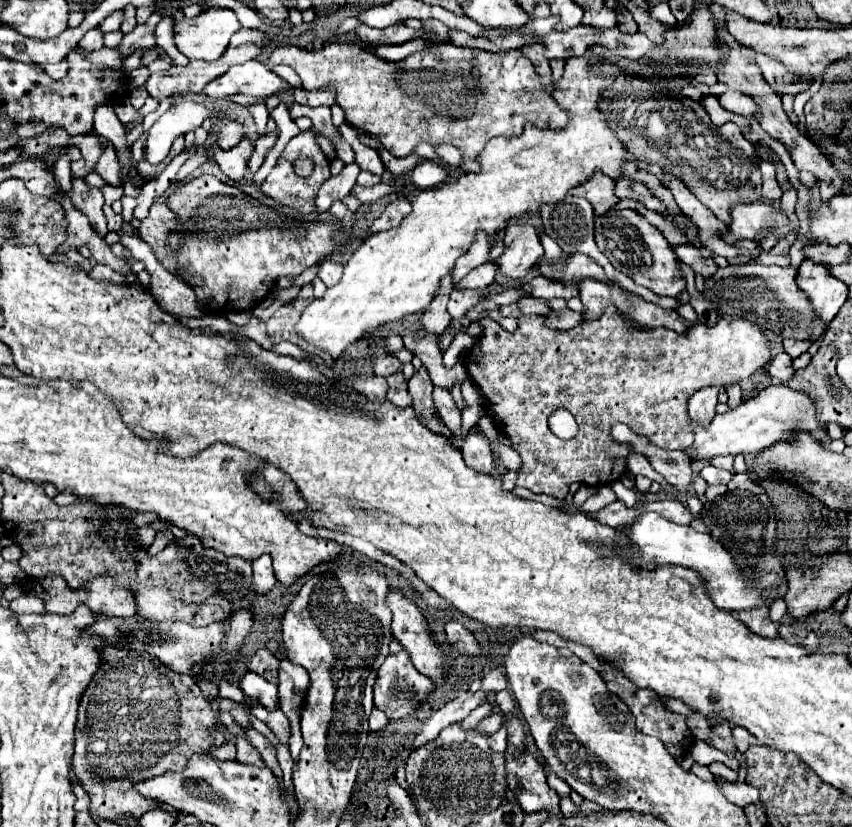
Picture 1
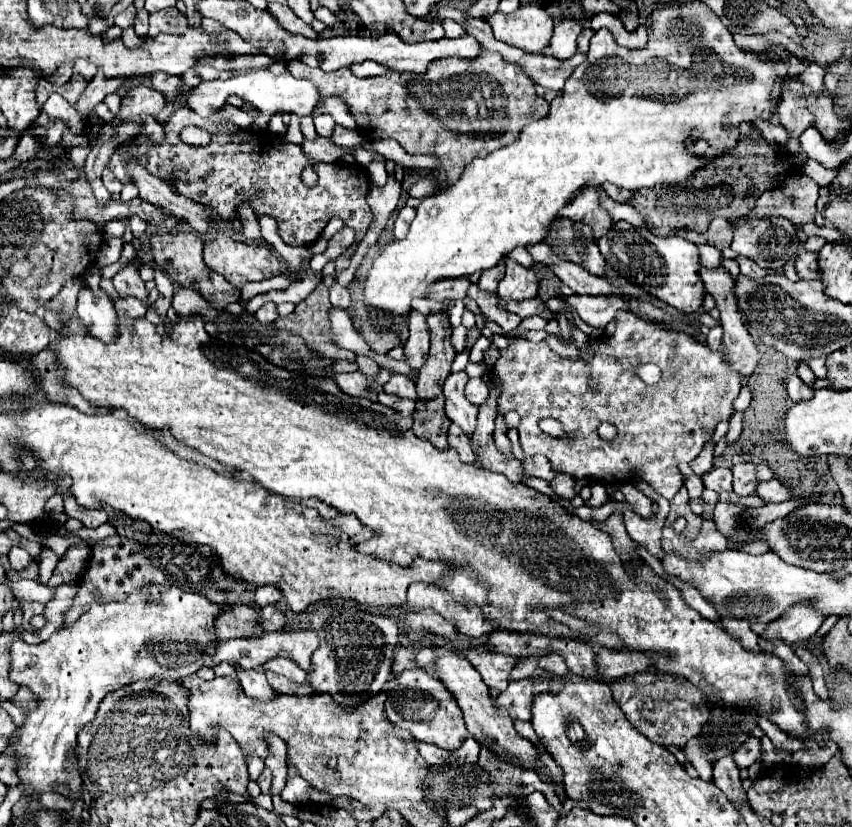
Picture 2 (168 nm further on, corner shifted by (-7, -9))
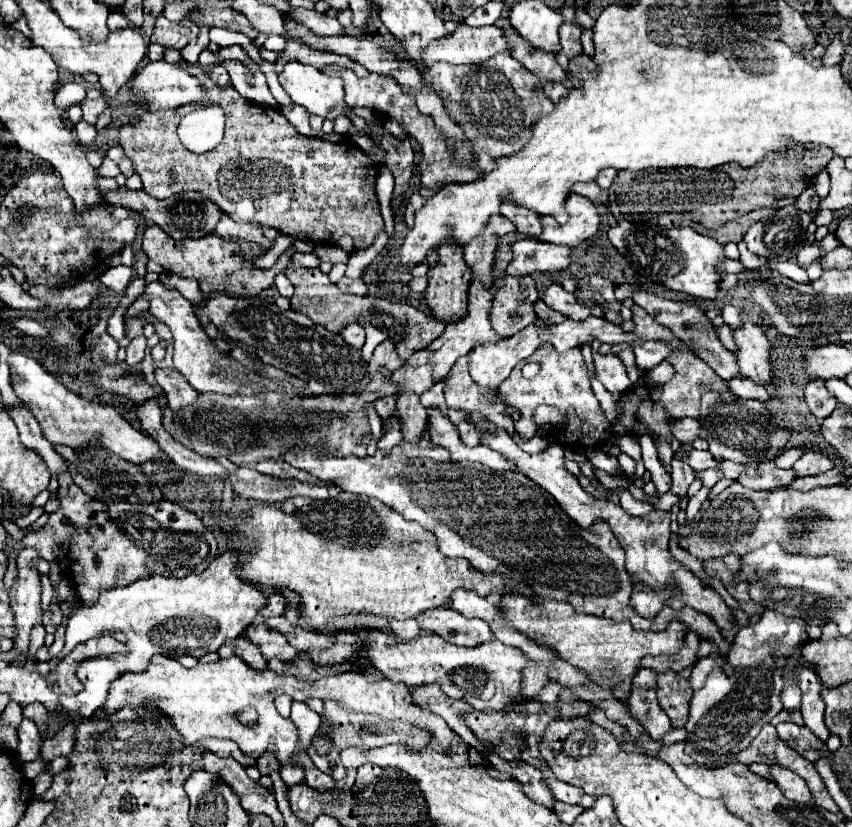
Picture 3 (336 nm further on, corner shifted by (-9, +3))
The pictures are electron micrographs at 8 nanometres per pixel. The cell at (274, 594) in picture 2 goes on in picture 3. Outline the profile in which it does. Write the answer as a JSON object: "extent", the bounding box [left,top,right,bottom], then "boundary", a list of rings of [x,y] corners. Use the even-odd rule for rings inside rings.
{"extent":[259,591,285,619],"boundary":[[[275,591],[275,593],[269,595],[267,605],[259,609],[259,619],[279,617],[279,615],[283,615],[283,611],[285,611],[285,597],[279,591]]]}

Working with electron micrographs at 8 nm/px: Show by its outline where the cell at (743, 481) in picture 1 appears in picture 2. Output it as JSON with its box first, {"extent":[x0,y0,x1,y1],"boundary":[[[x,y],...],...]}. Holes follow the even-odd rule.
{"extent":[755,479,791,503],"boundary":[[[771,479],[771,481],[763,481],[759,489],[755,491],[755,495],[771,503],[781,503],[781,501],[791,499],[791,487],[781,479]]]}

